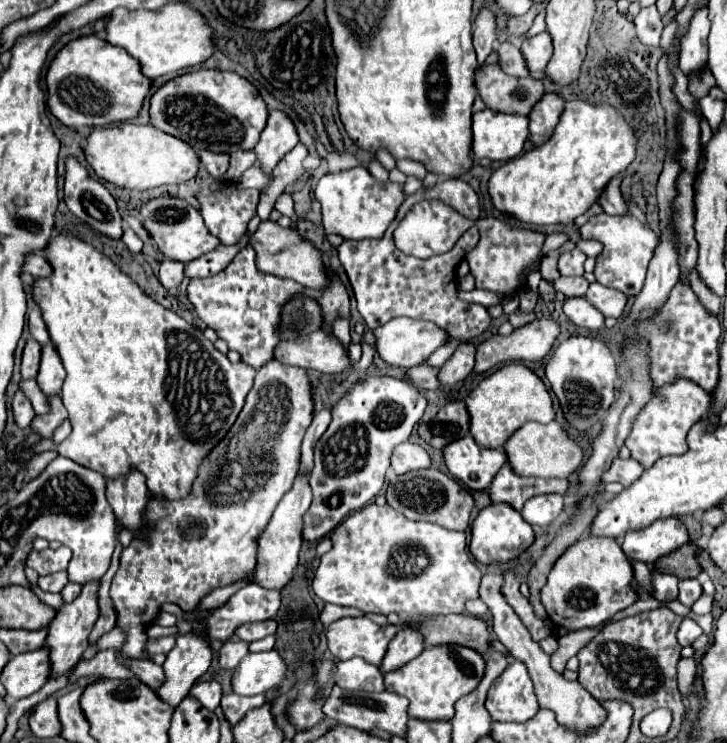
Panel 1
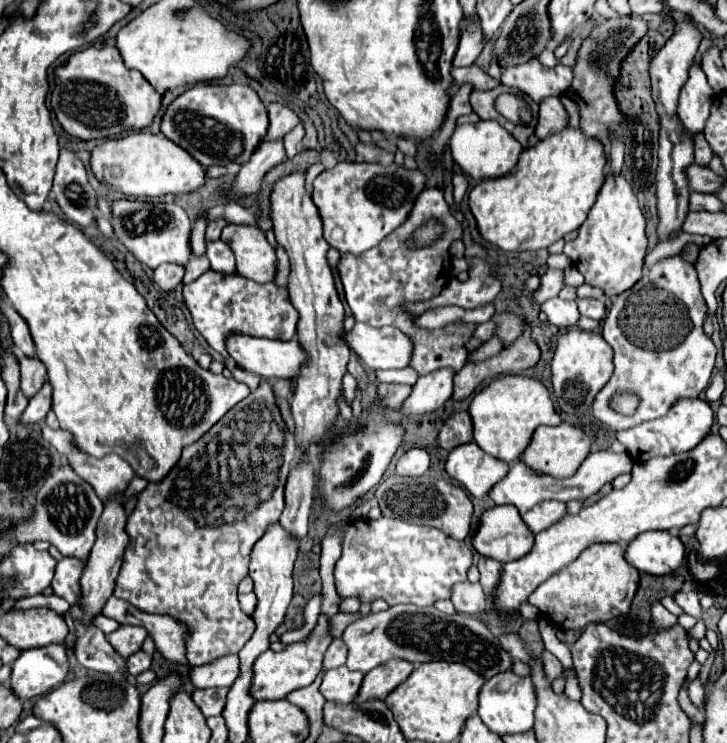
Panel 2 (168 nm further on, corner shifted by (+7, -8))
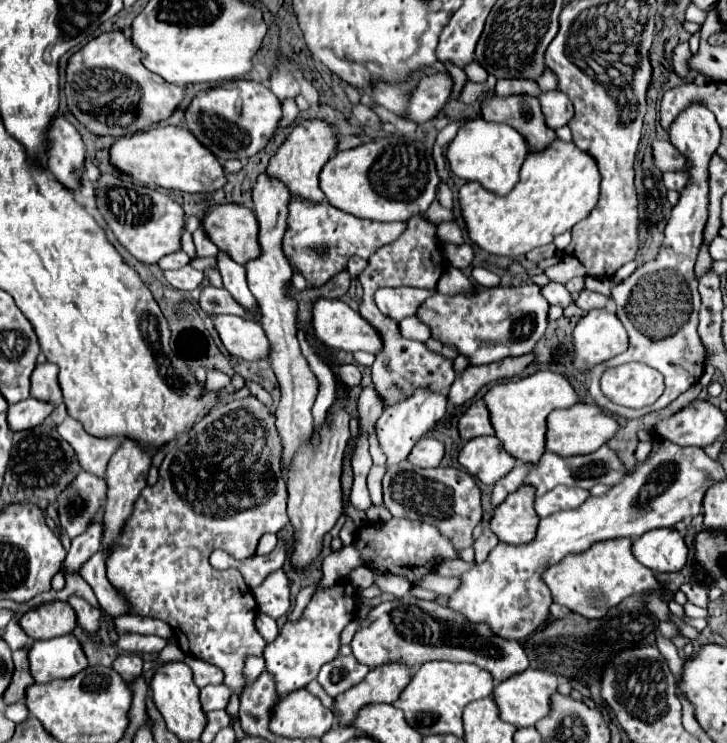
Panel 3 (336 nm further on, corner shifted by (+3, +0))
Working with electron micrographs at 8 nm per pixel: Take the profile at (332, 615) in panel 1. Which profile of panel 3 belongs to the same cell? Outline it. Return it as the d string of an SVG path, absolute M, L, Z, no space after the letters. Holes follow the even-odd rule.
M357 567L349 575L349 582L358 591L372 586L374 584L374 574L366 567Z

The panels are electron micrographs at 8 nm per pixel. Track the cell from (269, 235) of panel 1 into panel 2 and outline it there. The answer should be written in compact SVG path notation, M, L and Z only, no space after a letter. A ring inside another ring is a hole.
M227 225L221 239L229 243L237 259L237 273L257 283L273 283L277 273L275 249L257 225Z

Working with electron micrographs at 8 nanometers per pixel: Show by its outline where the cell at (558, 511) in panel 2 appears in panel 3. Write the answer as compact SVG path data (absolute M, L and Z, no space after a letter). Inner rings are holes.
M555 487L553 491L547 491L543 497L539 497L535 501L535 511L539 517L551 515L555 511L563 511L563 509L575 509L581 503L585 503L585 499L591 493L587 489L577 489L577 487Z

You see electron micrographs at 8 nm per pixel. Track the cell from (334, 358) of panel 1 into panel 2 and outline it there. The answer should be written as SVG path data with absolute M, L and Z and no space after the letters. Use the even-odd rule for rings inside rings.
M231 335L227 339L227 351L243 369L267 379L297 379L301 367L309 359L297 339L273 341L249 335Z

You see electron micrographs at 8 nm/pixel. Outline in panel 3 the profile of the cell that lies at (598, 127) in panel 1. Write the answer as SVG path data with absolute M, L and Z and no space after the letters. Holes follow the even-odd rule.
M555 139L545 151L527 155L521 167L521 179L509 195L505 197L489 195L489 191L485 191L479 183L465 183L459 189L459 205L469 239L491 255L513 259L529 253L535 247L549 245L557 235L569 231L575 223L585 219L597 205L597 195L599 195L599 171L593 157L575 147L573 141L563 143L561 139Z

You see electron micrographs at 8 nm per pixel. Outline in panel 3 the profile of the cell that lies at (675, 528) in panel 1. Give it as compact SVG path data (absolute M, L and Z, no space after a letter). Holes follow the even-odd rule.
M673 527L661 531L647 531L633 541L633 555L639 563L657 573L681 571L687 561L687 545L683 535Z

